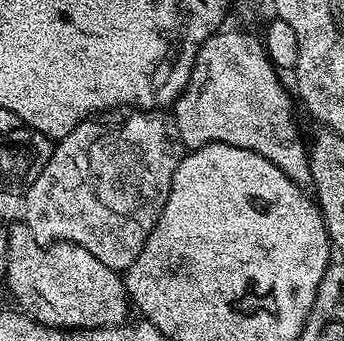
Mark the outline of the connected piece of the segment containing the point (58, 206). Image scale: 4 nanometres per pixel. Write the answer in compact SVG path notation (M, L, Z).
M139 110L131 114L128 120L121 121L116 128L111 124L98 124L98 119L88 118L84 120L83 123L78 124L65 139L55 144L55 149L47 165L37 174L37 178L30 181L25 188L27 197L23 200L23 216L21 216L21 220L22 223L26 224L27 229L35 235L37 242L46 245L58 244L60 242L76 244L85 250L89 250L89 254L93 254L93 258L99 259L100 262L105 262L105 266L116 270L125 270L134 262L137 258L137 254L141 254L141 250L145 246L145 242L149 238L149 234L153 230L153 226L157 222L157 218L169 198L173 174L177 170L181 159L181 145L177 126L173 123L170 115L163 115L167 114L160 114L155 110Z

